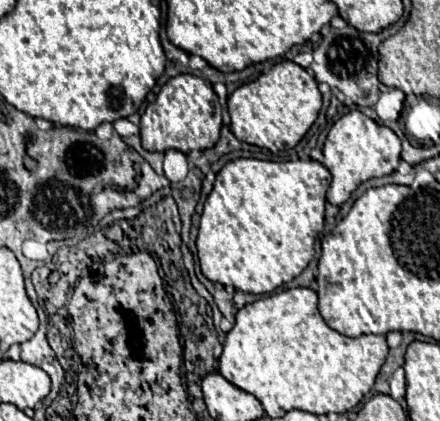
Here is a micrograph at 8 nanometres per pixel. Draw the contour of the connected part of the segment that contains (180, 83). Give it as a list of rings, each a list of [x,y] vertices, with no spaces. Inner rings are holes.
[[[180,74],[164,84],[160,94],[152,104],[148,104],[142,122],[140,122],[140,138],[142,148],[148,152],[166,152],[180,150],[188,154],[190,150],[208,150],[214,148],[220,138],[222,128],[222,106],[218,102],[212,84],[192,76]]]

